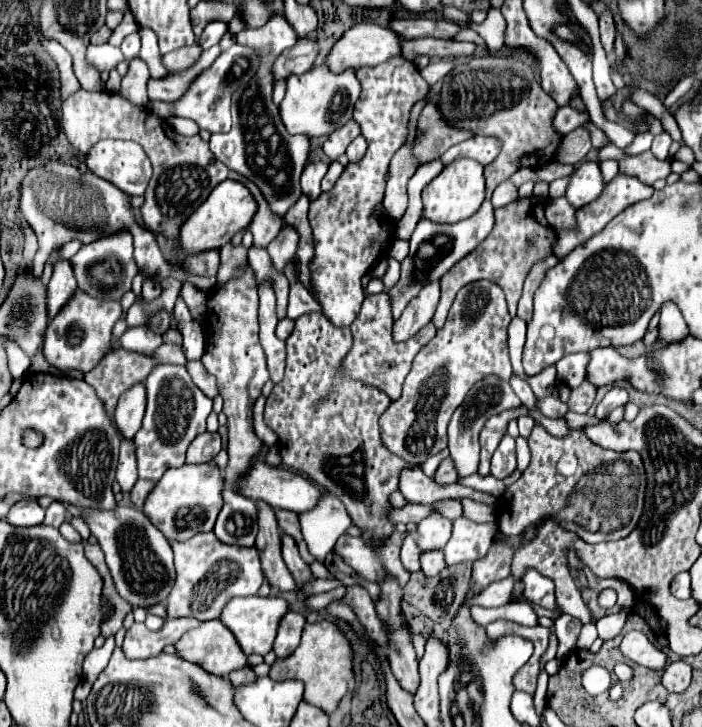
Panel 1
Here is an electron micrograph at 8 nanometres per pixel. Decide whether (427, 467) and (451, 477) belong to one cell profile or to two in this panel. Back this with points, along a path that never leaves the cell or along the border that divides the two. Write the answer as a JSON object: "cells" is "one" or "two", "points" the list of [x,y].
{"cells":"two","points":[[432,476],[435,474],[435,471],[437,471],[437,469],[439,468],[441,461],[449,457]]}

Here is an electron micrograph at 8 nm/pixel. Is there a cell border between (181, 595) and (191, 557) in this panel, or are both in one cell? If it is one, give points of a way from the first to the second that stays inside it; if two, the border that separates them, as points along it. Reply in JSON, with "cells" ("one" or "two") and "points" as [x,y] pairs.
{"cells":"one","points":[[185,585]]}

